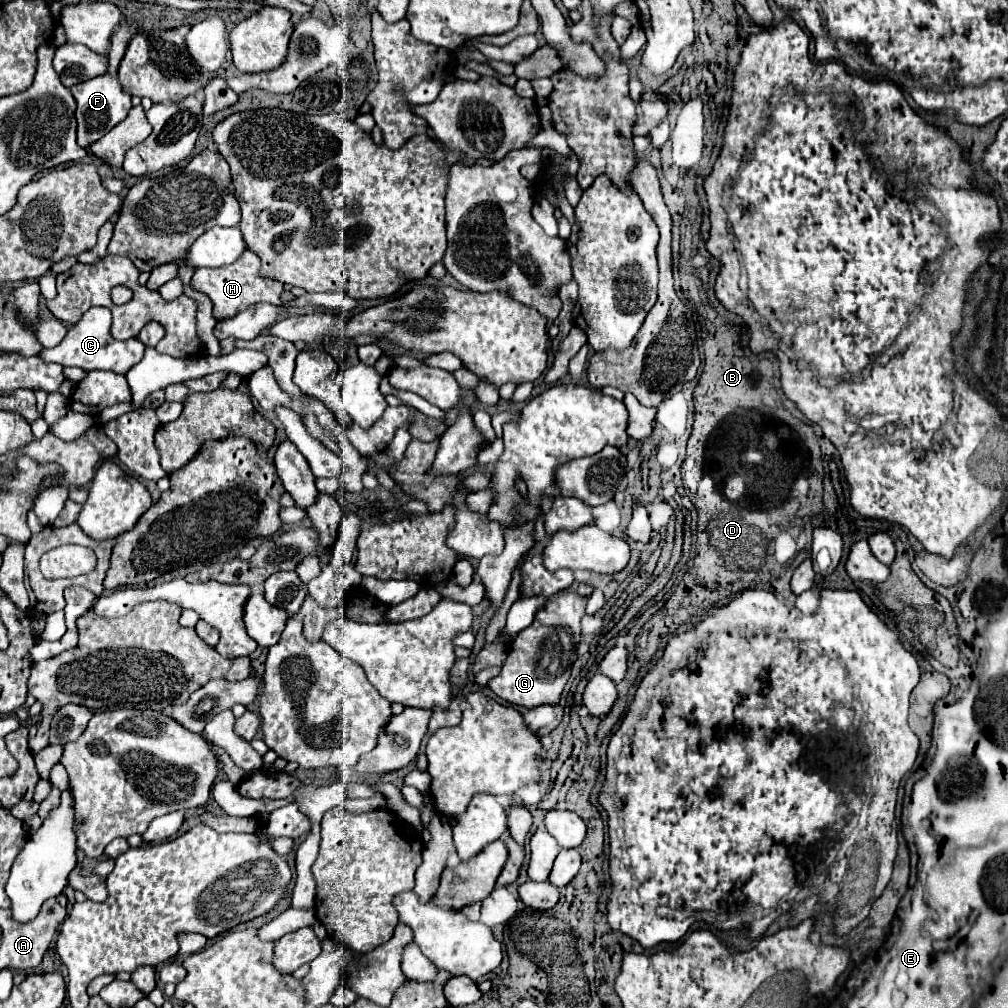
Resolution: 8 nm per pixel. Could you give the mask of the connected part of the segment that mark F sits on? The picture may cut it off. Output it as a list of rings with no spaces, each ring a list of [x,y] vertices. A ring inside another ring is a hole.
[[[101,74],[91,80],[79,82],[69,90],[77,100],[77,114],[75,114],[77,116],[77,142],[81,142],[81,146],[85,146],[85,148],[89,148],[89,144],[97,142],[113,126],[117,126],[121,120],[125,120],[131,110],[131,96],[127,92],[123,92],[119,80],[109,74]]]

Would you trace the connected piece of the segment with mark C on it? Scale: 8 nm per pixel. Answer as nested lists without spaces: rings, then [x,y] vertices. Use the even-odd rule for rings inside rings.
[[[91,308],[83,314],[83,318],[69,328],[63,342],[51,350],[41,350],[39,356],[43,356],[49,362],[59,362],[63,366],[79,366],[85,370],[111,370],[115,374],[125,374],[129,366],[137,364],[145,354],[145,344],[139,342],[139,338],[129,340],[115,340],[111,336],[111,312],[107,308]]]

